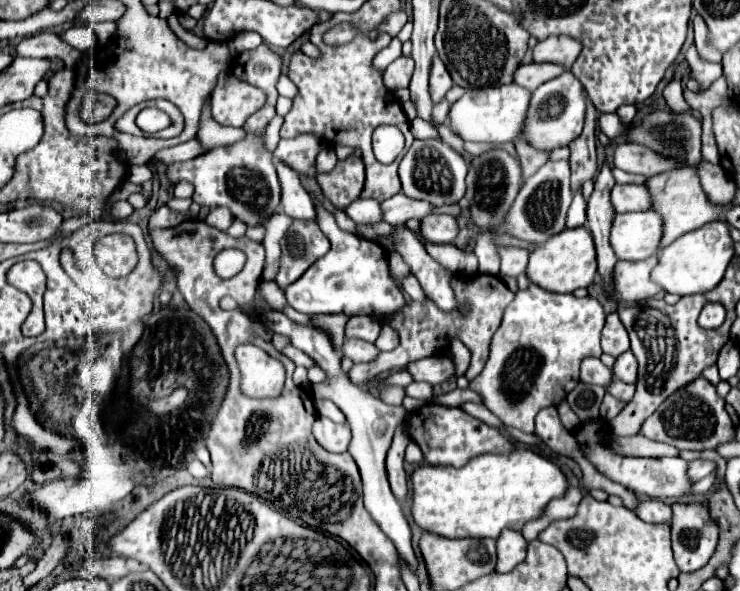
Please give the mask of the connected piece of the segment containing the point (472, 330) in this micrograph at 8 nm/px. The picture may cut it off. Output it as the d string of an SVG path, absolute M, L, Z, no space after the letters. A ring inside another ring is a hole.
M478 273L474 277L454 275L452 277L452 287L454 287L456 299L460 301L460 307L458 307L456 313L440 313L440 311L436 311L436 307L432 305L430 299L426 299L426 303L416 303L416 301L408 303L396 317L390 319L392 327L400 335L398 349L394 349L390 353L380 353L380 357L376 361L372 361L372 365L354 365L352 371L350 371L350 379L354 383L366 383L368 379L372 379L378 373L388 371L392 367L404 367L404 365L408 365L408 363L412 363L416 359L442 353L444 347L448 349L452 337L460 337L460 341L472 353L470 365L465 373L466 378L472 381L478 376L478 373L484 369L484 365L488 361L492 335L500 327L502 313L512 303L514 293L504 285L502 279L498 279L494 275L484 275L484 273ZM466 301L472 305L472 311L468 315L462 315L462 307L464 307Z

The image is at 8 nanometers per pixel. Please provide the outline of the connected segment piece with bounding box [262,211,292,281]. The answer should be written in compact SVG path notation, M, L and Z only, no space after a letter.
M282 211L272 213L262 223L262 227L266 229L266 237L264 237L266 263L264 263L264 271L262 271L262 281L274 281L274 277L278 273L281 256L280 240L282 239L282 235L286 233L286 229L288 229L290 223L292 223L292 217L288 217Z

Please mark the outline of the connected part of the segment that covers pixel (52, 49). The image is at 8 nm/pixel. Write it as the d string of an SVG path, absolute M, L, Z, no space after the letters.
M42 31L42 33L36 33L32 37L22 39L18 43L16 51L20 57L40 57L40 59L60 57L68 69L72 69L76 65L76 61L80 61L80 55L82 55L74 47L70 47L54 31Z

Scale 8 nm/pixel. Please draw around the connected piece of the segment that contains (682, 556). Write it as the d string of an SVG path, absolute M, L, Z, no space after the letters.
M672 503L670 527L672 527L672 551L678 567L684 573L704 567L718 545L718 533L720 533L708 507L704 503L680 503L680 505Z

